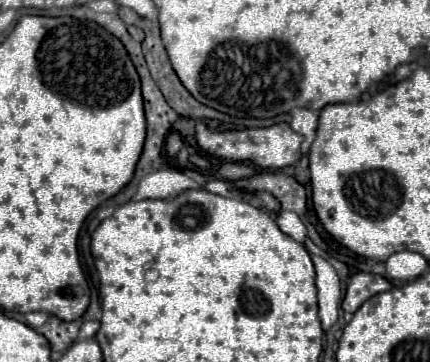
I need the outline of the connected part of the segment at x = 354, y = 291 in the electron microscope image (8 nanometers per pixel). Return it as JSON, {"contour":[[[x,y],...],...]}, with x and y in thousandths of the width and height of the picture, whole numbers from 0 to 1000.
{"contour":[[[826,754],[807,787],[807,809],[802,809],[793,848],[798,848],[798,859],[826,865],[840,848],[840,837],[849,837],[858,820],[905,804],[905,798],[909,798],[909,782],[886,760]]]}

